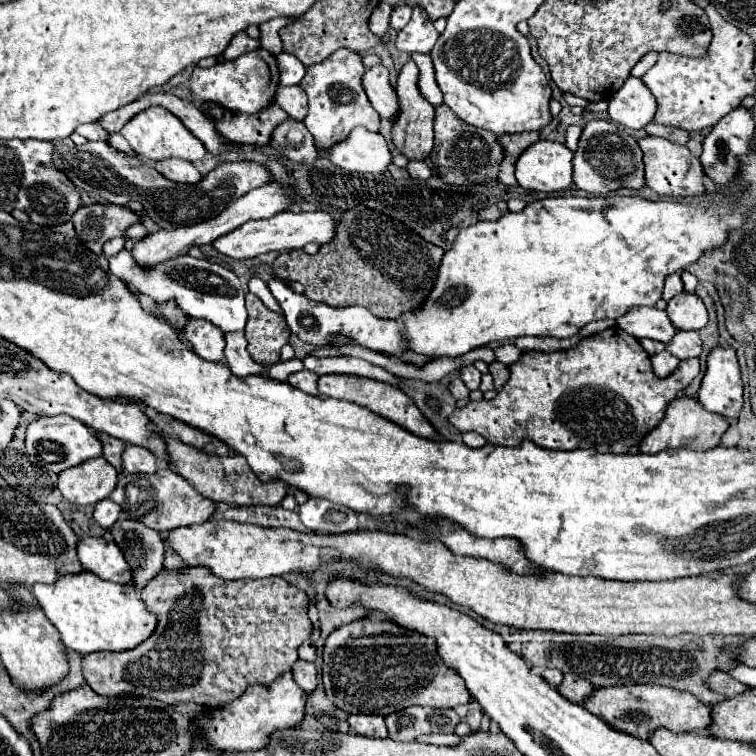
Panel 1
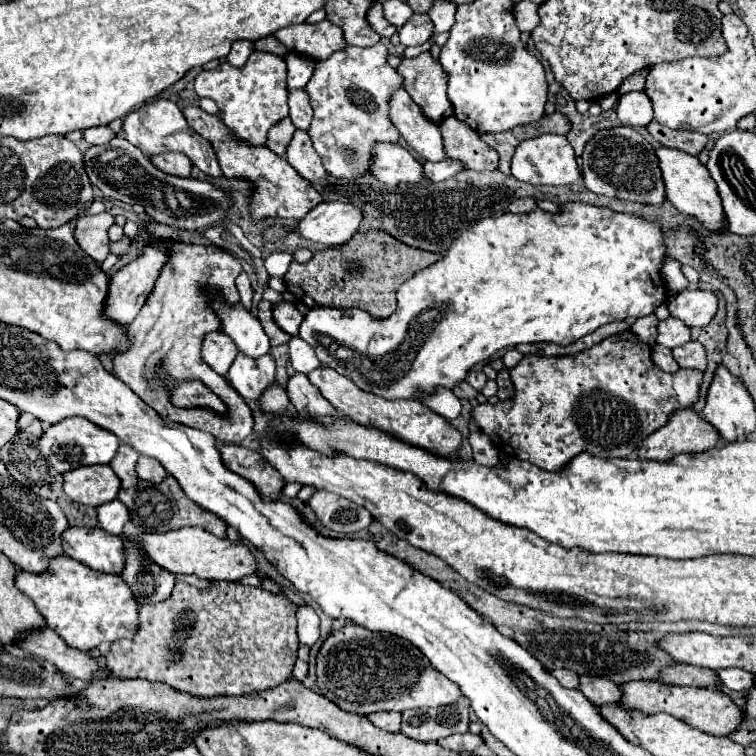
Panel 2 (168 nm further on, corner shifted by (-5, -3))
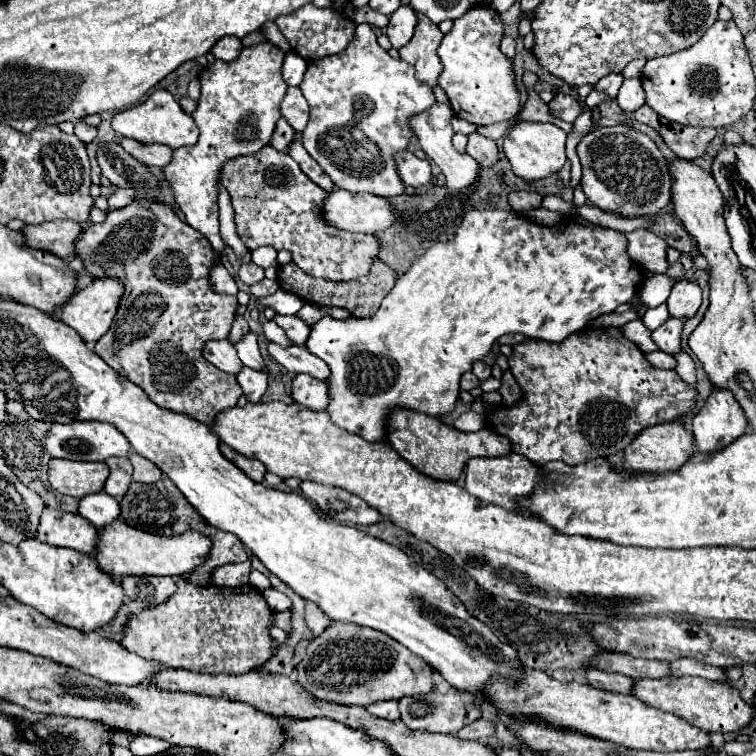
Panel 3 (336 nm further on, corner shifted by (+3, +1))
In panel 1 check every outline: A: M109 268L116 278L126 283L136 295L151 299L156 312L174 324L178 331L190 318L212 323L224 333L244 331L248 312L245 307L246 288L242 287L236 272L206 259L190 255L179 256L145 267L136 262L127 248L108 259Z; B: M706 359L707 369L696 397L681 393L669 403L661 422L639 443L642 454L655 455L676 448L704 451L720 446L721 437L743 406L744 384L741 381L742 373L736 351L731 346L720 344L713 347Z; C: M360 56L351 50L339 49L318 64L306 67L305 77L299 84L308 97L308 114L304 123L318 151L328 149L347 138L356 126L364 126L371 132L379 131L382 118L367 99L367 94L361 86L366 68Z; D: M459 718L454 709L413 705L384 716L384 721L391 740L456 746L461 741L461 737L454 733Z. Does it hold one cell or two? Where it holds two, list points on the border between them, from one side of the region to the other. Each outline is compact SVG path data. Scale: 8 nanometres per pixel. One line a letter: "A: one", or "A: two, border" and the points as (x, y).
A: two, border (156, 308), (159, 305), (171, 303), (188, 318)
B: two, border (696, 397), (706, 409), (720, 413), (731, 421)
C: one
D: two, border (453, 733), (434, 732), (421, 734), (416, 740)

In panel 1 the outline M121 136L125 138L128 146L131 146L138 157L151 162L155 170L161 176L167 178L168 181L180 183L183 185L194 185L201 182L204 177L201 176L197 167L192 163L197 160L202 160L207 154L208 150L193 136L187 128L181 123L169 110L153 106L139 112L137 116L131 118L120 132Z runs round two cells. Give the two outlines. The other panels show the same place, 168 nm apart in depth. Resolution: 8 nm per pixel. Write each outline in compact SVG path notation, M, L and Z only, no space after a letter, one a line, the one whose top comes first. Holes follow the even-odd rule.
M153 106L139 112L137 116L131 118L123 126L120 134L125 138L128 146L135 150L138 157L142 157L142 159L151 162L151 164L166 161L169 158L179 158L193 163L197 160L202 160L208 152L200 140L185 128L177 116L159 106Z
M169 158L166 161L159 161L153 164L155 170L168 181L183 185L194 185L201 182L201 176L197 167L191 162L179 158Z

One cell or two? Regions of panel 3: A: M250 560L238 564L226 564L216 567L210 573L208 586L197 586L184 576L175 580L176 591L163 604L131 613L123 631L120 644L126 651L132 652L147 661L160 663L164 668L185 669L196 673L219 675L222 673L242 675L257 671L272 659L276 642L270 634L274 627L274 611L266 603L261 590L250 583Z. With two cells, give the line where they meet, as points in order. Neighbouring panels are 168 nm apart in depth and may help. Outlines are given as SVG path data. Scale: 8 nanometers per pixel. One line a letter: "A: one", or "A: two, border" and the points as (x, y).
A: two, border (249, 583), (235, 587), (209, 584)

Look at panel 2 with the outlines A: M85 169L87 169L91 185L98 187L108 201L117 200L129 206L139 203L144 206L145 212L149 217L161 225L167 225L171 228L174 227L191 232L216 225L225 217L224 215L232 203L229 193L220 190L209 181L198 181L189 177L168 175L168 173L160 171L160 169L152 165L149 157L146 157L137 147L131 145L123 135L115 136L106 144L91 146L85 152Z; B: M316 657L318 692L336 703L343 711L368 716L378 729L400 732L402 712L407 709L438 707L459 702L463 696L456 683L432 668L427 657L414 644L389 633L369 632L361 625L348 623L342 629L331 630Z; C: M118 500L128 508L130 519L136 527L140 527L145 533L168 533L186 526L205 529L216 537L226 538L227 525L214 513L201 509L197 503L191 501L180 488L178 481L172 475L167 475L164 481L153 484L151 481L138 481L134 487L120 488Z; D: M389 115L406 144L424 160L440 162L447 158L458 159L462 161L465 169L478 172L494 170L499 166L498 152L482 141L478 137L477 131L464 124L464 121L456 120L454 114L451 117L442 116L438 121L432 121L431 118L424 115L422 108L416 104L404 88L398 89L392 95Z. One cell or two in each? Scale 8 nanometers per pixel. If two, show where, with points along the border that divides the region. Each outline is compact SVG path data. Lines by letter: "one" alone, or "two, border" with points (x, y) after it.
A: one
B: two, border (401, 712), (397, 710), (379, 710), (372, 712), (369, 716)
C: one
D: two, border (445, 117), (440, 125), (440, 132), (442, 134), (443, 149), (447, 157)

